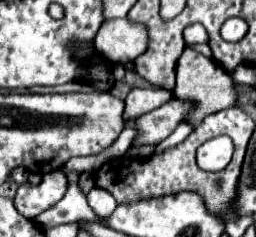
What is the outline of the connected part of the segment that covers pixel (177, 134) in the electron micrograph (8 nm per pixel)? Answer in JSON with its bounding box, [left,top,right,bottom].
[156,123,194,153]

